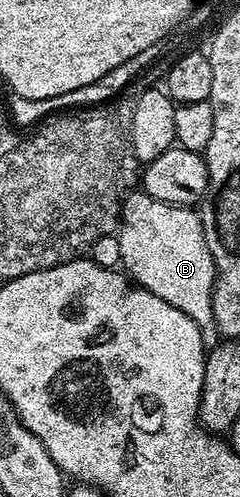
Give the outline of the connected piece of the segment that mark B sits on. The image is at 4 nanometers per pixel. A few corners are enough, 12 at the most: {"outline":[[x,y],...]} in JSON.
{"outline":[[130,193],[116,239],[132,282],[207,341],[217,270],[196,210]]}

